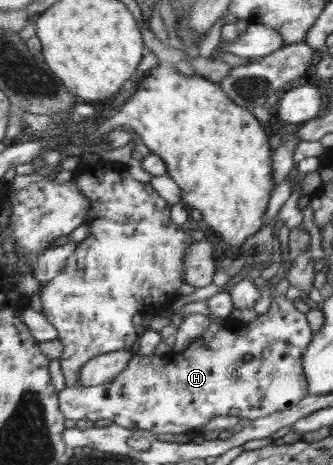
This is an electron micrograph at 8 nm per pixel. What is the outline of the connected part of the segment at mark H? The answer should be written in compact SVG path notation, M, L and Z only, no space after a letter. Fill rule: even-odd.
M280 293L272 299L268 311L258 314L254 321L240 323L231 329L222 327L216 333L207 330L169 362L154 353L142 355L134 352L129 367L106 384L59 388L61 412L74 421L110 419L116 425L151 431L158 436L161 433L186 433L190 429L198 429L214 416L230 415L238 419L257 420L270 413L287 410L308 395L309 381L305 375L304 357L313 336L306 314L286 299L284 293Z

